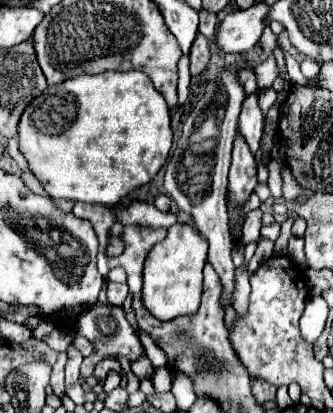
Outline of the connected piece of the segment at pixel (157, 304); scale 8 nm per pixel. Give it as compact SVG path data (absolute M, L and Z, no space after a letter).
M176 223L168 229L164 241L156 243L144 263L142 301L156 319L168 321L178 315L196 313L202 295L202 269L206 265L208 241L188 223Z

